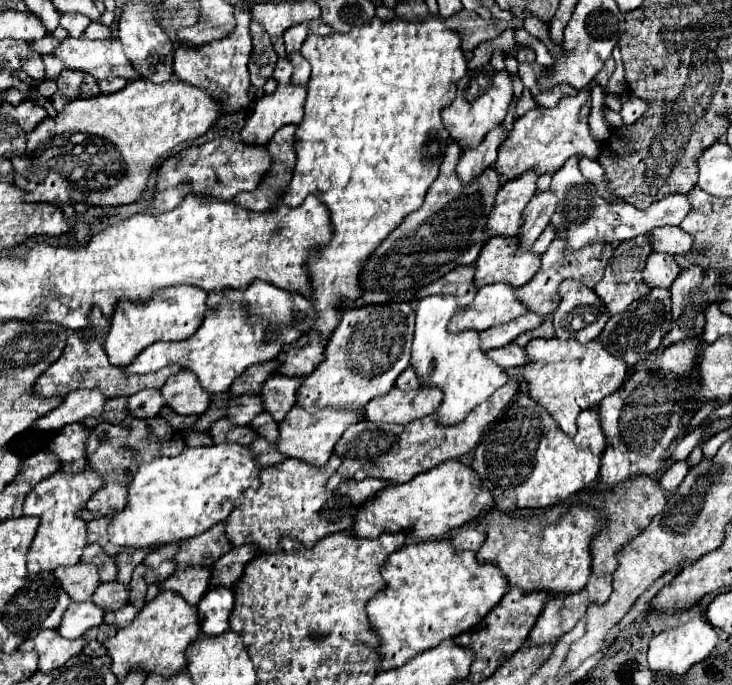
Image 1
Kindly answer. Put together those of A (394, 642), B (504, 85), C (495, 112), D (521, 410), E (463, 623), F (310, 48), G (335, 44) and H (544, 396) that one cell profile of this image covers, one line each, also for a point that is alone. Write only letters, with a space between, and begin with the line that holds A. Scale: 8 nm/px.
A E
B C
D
F G
H

